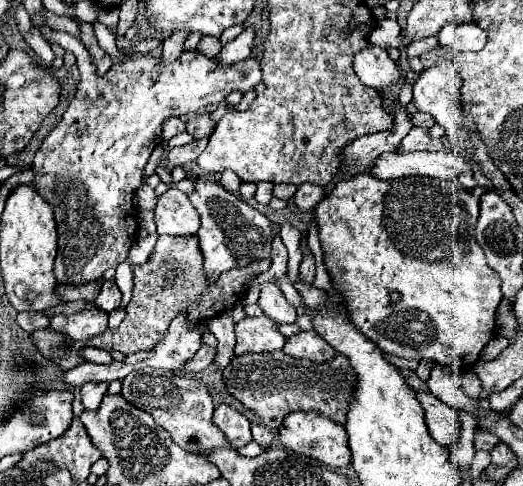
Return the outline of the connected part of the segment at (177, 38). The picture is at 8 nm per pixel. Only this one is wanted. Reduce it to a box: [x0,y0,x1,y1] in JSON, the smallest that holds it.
[164,31,188,61]

